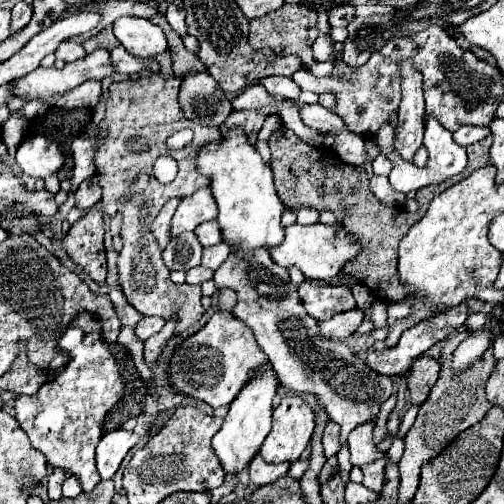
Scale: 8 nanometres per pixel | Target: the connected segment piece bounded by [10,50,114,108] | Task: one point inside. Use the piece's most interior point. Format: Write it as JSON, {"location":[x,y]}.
{"location":[43,84]}

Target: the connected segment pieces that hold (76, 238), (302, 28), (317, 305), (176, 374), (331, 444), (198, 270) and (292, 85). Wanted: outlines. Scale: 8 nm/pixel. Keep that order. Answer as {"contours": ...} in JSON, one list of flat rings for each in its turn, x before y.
{"contours":[[[90,208,82,218,78,218,62,240,68,256,84,268,86,274,98,284,106,280,106,252,104,252,104,228,102,214]],[[284,4,282,8,278,8,276,12,270,12,266,16,254,18,250,20,250,36,248,42,254,50,262,50,262,48,272,48,276,52,276,56,288,56,294,54,302,60,302,64,306,66,306,62,314,60,314,54,310,50,314,38,318,36,318,28,316,28,316,12,302,6,302,4]],[[304,280,298,286,298,294,306,312,316,320,328,320,334,314,356,308,348,286,324,286,314,280]],[[222,310,216,312,200,332,186,338,176,348,170,366,170,380,178,392,218,408,230,404,250,382,254,372,266,364,268,358,254,342,252,330,244,322,238,322,238,318,234,318,230,312]],[[328,422,324,434,322,434,322,446,324,446,324,456,336,456,340,450,340,426,334,422]],[[196,266,186,272,186,284,202,284,214,276,214,270,208,270,204,266]],[[266,76,260,80,260,84,266,88,268,94,278,96,278,98,286,98,286,100,288,98,294,100,302,92,292,78,284,78,284,76]]]}

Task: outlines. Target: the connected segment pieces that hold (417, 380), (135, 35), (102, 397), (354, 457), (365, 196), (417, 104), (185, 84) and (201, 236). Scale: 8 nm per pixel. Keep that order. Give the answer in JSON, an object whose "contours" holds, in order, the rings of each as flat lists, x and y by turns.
{"contours":[[[428,356,414,360,414,366,410,368,410,374,408,374,408,392,410,392,412,404,422,404,428,398,430,388,438,380,438,372,440,372,438,360]],[[122,16,114,22,114,34,120,44,136,58,154,58,168,50,162,28,148,18]],[[82,312,70,322,58,346,70,356,70,362,52,380,42,384,38,394,16,398,16,420,22,430,30,434,32,446,46,456,50,466,76,476,82,490,92,492,100,482,95,462,96,446,102,438,106,414,124,396,124,380,114,356,102,340,100,322,90,312]],[[366,422,358,428,354,428,348,436,348,446,350,446,350,462,352,466,362,466,362,464,370,464,378,458,384,456,382,450,378,450,378,444,374,440,374,428,376,422]],[[282,126,272,134,272,138,268,140,268,146,272,154,270,168,274,172,274,184,282,204,292,210,298,210,298,208,314,208,318,212,330,210,346,226,348,234,352,234,352,238,360,242,358,256,346,262,342,266,342,272,358,278,364,286,370,288,372,296,378,300,388,300,388,302,404,300,410,294,410,290,408,286,402,286,402,282,398,280,398,268,396,268,398,244,404,238,404,234,410,230,410,226,414,226,422,218,422,212,426,214,430,202,438,194,454,186,458,180,462,180,464,174,458,174,442,184,432,184,418,190,416,194,418,212,408,214,398,206,382,204,372,194,368,174,362,168,342,162,332,150,322,150,302,142,286,126]],[[410,60,400,62,402,102,398,108,398,126,394,136,394,150,406,162,412,162,424,138,424,92,422,74]],[[192,70,182,78,178,104,188,120,202,122,204,126,218,128,232,114,230,98,208,72]],[[210,220,206,224,200,224,196,230,194,230,198,242,202,246,214,246,218,242,222,242,222,234,220,234,220,226,216,220]]]}

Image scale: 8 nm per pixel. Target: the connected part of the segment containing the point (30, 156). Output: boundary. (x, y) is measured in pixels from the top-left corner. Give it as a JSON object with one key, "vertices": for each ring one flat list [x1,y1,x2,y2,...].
{"vertices":[[42,134,26,138,14,158,18,168,34,178,48,178,64,166,64,154,60,146]]}

